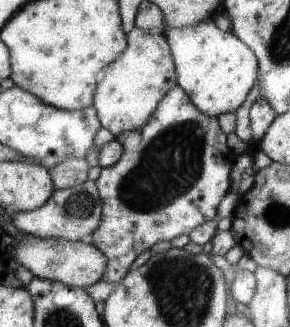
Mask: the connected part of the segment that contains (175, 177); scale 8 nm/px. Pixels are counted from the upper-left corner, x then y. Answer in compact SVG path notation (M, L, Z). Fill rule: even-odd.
M177 84L156 105L155 112L144 126L115 138L120 140L123 153L114 166L102 168L96 180L103 198L103 217L100 226L88 239L107 254L109 263L103 280L113 284L119 283L128 273L132 261L140 258L144 250L152 250L156 242L180 238L180 234L188 235L195 226L218 219L216 214L220 214L220 202L224 202L224 195L232 191L232 164L240 156L228 146L227 135L220 128L219 119L200 111L187 91Z

